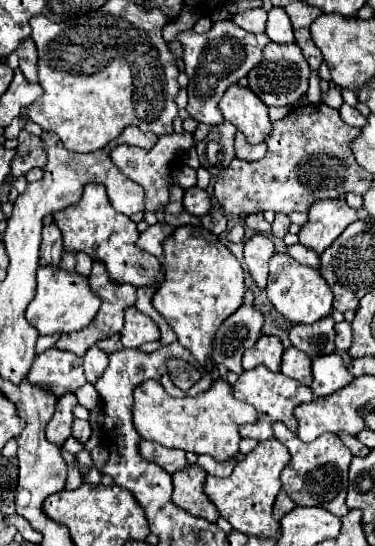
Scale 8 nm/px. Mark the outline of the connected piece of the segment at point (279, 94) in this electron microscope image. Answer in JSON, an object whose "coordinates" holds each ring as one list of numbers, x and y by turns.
{"coordinates":[[268,42,264,46,262,62,248,72,248,88,266,104,266,106,290,106,308,90,310,66,302,58,302,52,296,44,276,44]]}

